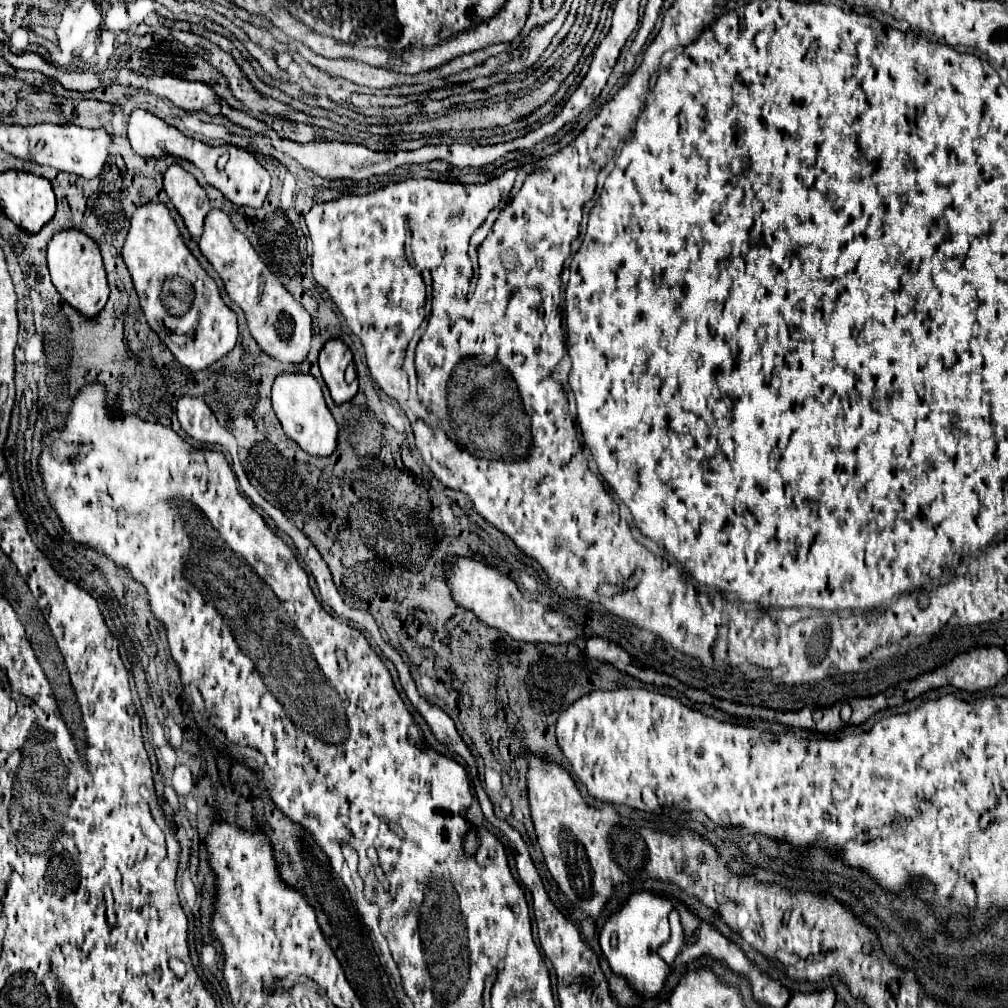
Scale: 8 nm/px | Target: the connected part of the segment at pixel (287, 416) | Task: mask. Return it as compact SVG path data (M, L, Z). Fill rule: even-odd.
M282 374L272 388L272 406L284 432L308 454L330 456L338 444L338 424L328 410L320 384L308 374Z

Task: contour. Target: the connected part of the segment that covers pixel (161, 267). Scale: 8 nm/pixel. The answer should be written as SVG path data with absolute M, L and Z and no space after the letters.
M148 202L136 208L122 246L122 258L150 328L182 366L204 370L234 348L238 338L236 314L224 304L216 282L186 248L166 204Z

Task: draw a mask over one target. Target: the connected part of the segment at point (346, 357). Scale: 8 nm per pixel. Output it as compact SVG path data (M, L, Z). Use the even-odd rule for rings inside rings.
M338 338L328 340L318 354L318 364L320 364L322 378L330 390L330 396L336 404L348 402L356 396L358 382L354 380L352 384L348 384L344 378L346 366L352 364L352 352L342 340Z

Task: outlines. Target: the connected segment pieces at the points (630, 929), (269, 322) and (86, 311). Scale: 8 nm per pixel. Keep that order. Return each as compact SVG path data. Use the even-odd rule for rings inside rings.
M630 892L620 906L608 916L600 930L600 948L606 954L610 968L628 980L632 990L636 990L644 998L660 996L664 990L666 976L670 966L660 958L658 948L668 940L668 912L670 912L670 896L660 892Z
M212 210L204 222L204 234L200 238L200 250L218 276L224 282L224 290L246 314L248 330L258 346L278 362L300 364L306 360L310 350L310 314L306 308L292 298L292 294L282 286L282 282L264 266L260 256L254 252L248 238L238 232L228 214L222 210Z
M64 230L54 234L48 242L48 268L52 284L62 294L62 298L88 318L96 318L108 302L108 282L102 264L102 254L90 238L78 230Z

